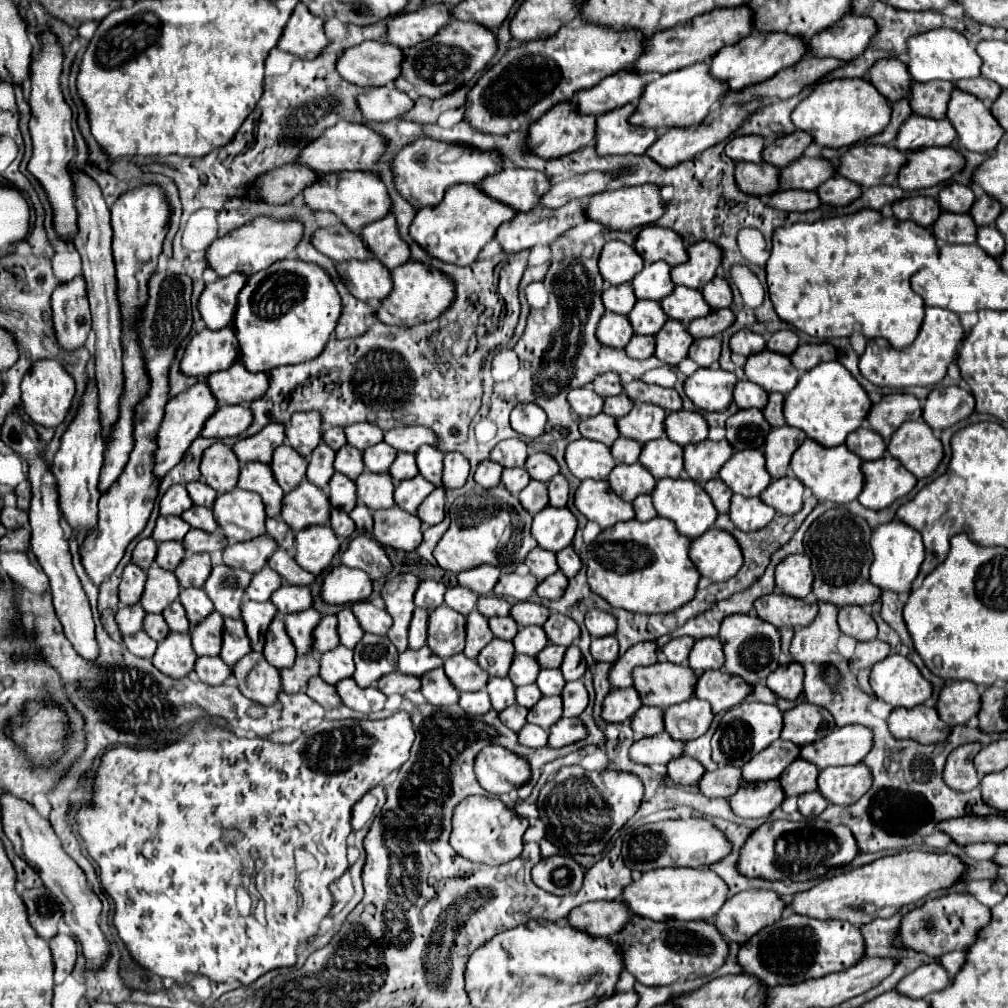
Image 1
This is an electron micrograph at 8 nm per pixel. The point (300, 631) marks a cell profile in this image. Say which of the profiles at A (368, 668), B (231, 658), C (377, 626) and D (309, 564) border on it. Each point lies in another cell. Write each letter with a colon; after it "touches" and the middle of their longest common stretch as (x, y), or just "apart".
A: apart
B: apart
C: apart
D: apart

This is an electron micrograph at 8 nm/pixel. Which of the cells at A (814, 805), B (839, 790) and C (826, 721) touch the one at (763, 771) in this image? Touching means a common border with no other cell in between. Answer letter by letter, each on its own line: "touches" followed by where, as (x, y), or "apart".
A: apart
B: apart
C: touches (790, 741)

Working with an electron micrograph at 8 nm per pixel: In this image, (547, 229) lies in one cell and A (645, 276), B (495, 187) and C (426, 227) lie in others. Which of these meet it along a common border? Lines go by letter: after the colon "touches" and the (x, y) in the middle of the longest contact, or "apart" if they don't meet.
A: apart
B: touches (527, 211)
C: touches (502, 223)

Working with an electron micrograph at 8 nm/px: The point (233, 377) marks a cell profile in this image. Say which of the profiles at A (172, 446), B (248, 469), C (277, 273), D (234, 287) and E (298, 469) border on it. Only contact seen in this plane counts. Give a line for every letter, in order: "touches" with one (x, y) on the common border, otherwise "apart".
A: touches (211, 392)
B: apart
C: touches (251, 371)
D: apart
E: apart

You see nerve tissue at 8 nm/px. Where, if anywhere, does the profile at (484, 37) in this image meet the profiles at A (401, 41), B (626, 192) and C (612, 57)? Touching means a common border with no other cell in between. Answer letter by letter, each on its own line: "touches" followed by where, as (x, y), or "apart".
A: touches (429, 38)
B: apart
C: touches (481, 74)

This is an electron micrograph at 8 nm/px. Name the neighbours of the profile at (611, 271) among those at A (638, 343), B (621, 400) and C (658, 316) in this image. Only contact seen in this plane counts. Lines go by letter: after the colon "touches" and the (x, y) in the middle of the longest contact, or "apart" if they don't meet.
A: apart
B: apart
C: apart

